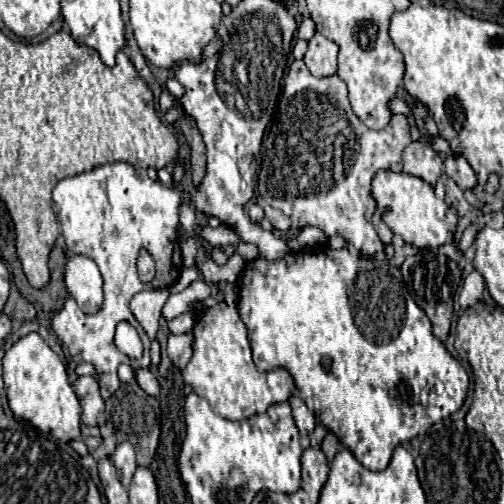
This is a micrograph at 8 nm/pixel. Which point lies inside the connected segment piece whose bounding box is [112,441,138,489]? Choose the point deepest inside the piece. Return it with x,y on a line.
124,458

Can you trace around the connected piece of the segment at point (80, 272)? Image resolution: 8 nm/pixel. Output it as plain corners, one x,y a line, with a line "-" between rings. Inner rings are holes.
74,255
66,263
66,289
84,313
96,313
103,304
103,279
92,257

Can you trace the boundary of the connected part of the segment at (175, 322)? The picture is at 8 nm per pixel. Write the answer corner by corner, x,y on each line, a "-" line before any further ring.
182,313
182,315
178,315
176,319
172,319
172,321
168,323
168,329
170,329
174,335
188,333
192,327
194,327
194,317
192,317
190,313

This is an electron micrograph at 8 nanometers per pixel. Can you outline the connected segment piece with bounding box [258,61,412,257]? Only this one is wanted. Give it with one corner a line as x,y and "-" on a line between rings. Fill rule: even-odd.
294,61
288,69
278,111
264,141
262,169
258,175
258,203
264,209
266,219
278,231
304,229
312,225
318,227
326,237
340,235
362,255
374,257
378,251
384,251
384,245
370,223
370,217
376,211
376,201
370,193
370,181
380,169
402,171
402,151
410,143
410,123
406,123
404,115
400,115
400,121
390,121
382,131
372,131
366,125
360,125
360,119
352,113
348,89
338,75
314,77
306,69
304,61

